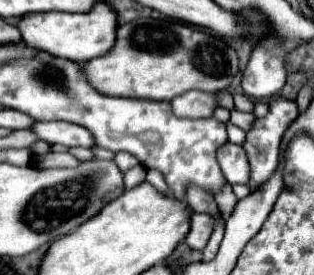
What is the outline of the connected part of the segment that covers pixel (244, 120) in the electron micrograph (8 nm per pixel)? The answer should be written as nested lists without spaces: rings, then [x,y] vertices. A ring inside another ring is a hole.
[[[237,109],[231,111],[231,123],[237,125],[237,127],[241,127],[243,131],[245,131],[247,127],[251,127],[253,121],[255,121],[253,113],[243,113],[243,111],[237,111]]]

